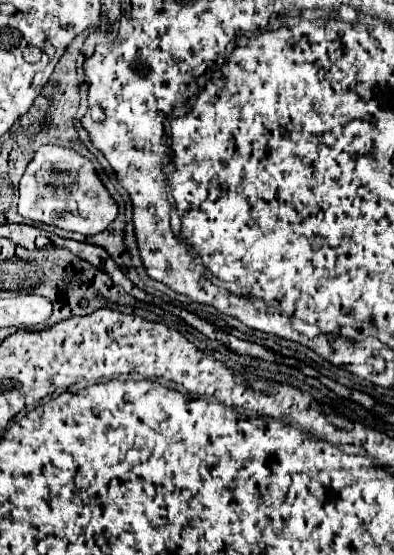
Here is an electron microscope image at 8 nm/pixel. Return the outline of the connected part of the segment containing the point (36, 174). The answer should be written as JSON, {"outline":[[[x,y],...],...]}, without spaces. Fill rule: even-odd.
{"outline":[[[44,145],[36,151],[34,159],[28,163],[20,179],[20,199],[18,213],[34,223],[46,223],[64,231],[78,233],[100,233],[118,215],[118,205],[102,185],[96,175],[94,165],[76,153],[74,149],[64,149],[56,145]],[[68,201],[74,201],[78,211],[68,211]]]}

